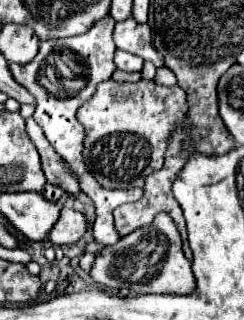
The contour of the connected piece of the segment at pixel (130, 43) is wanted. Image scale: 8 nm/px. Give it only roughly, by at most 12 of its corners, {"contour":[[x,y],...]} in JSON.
{"contour":[[133,18],[117,22],[119,50],[155,66],[163,58],[153,48],[151,28]]}

